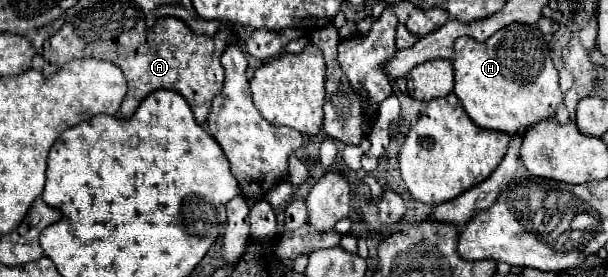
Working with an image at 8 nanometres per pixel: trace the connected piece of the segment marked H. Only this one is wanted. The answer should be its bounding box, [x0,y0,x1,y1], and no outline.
[453,24,563,134]

